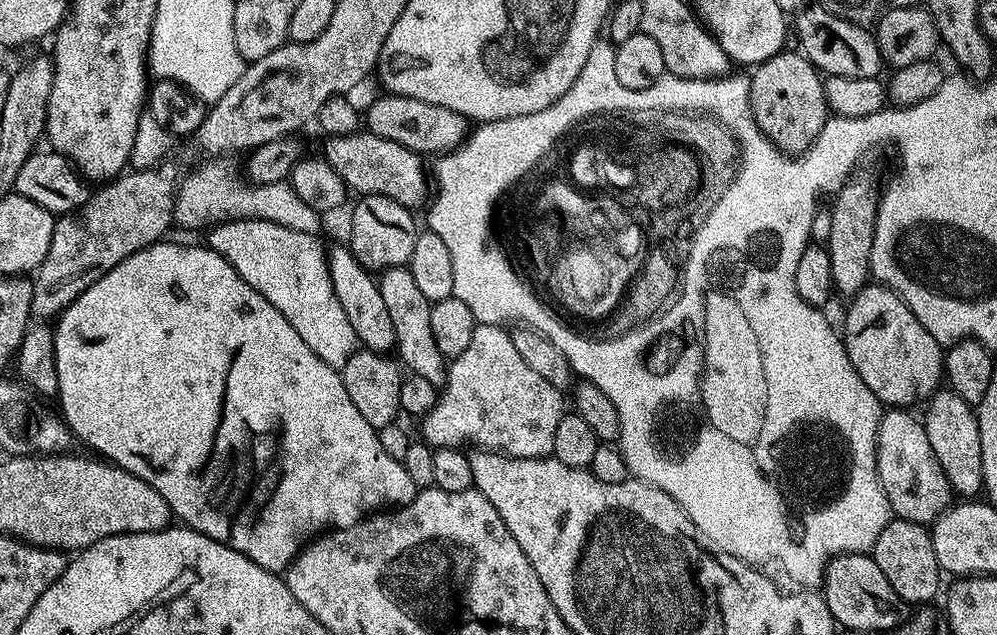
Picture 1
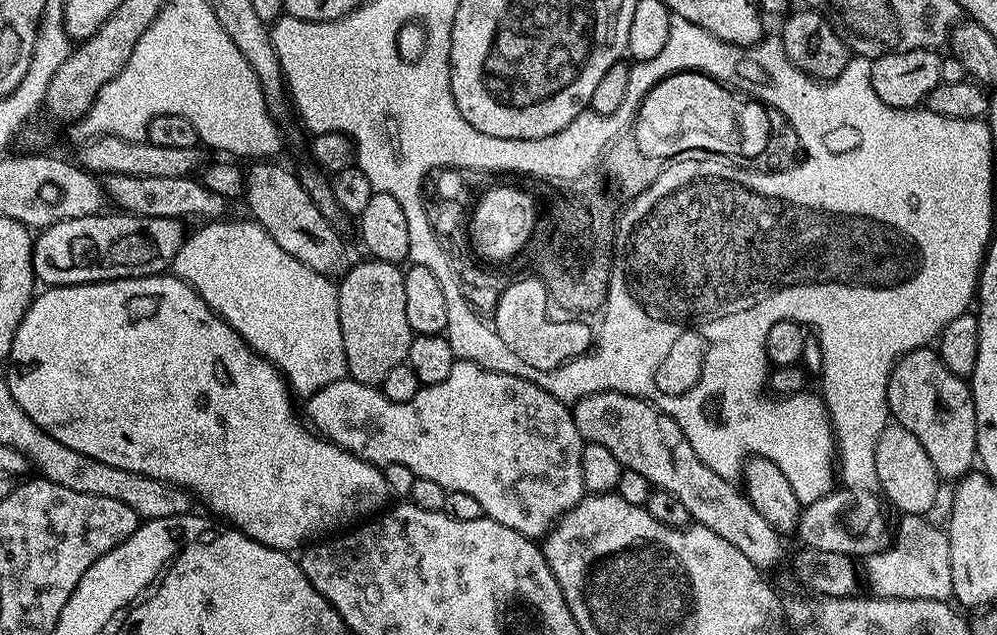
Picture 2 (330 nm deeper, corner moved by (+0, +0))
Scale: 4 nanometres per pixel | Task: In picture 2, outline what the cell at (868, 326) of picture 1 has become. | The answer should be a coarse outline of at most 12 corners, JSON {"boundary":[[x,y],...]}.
{"boundary":[[913,348],[888,373],[888,410],[958,478],[977,454],[972,389]]}

